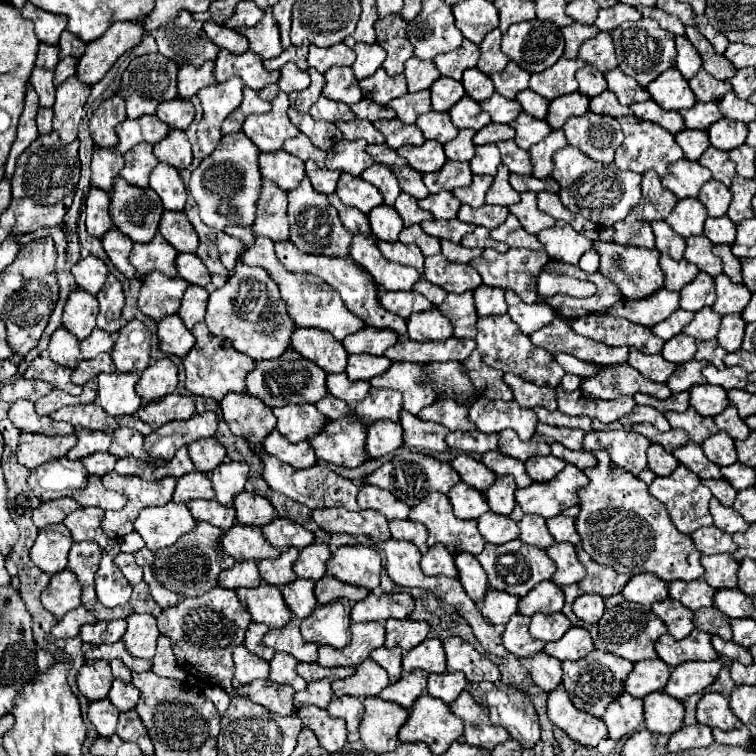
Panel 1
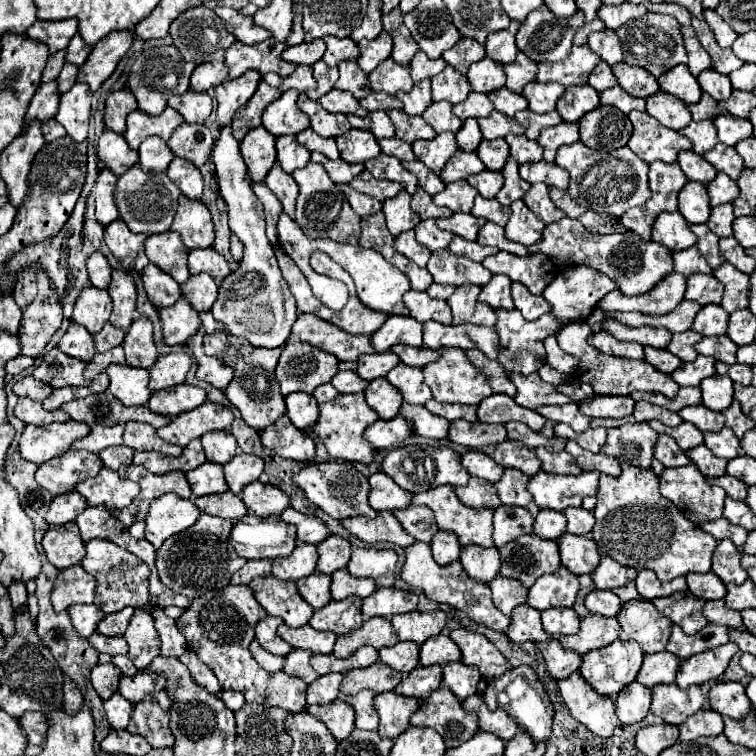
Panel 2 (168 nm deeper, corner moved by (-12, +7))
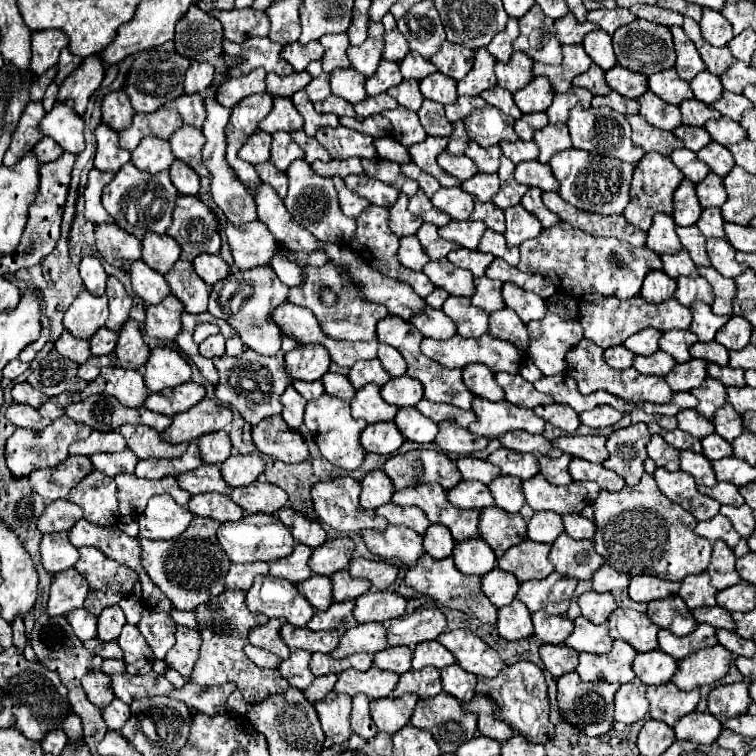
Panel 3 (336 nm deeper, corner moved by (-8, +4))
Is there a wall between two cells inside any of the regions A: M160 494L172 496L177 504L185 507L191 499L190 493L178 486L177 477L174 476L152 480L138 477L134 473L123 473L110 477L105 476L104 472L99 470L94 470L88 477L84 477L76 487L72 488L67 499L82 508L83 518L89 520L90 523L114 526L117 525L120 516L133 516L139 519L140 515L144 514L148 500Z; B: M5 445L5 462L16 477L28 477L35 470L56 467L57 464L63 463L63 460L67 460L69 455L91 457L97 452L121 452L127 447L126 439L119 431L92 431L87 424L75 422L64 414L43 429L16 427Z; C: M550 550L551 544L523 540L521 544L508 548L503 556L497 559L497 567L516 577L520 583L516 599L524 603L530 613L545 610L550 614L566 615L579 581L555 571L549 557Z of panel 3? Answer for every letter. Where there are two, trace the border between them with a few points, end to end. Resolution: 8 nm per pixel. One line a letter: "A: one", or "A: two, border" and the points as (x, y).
A: two, border (113, 476), (116, 485), (118, 513), (120, 515)
B: two, border (92, 431), (86, 437), (73, 442), (68, 447), (69, 454)
C: two, border (554, 571), (543, 578), (527, 579), (520, 583)

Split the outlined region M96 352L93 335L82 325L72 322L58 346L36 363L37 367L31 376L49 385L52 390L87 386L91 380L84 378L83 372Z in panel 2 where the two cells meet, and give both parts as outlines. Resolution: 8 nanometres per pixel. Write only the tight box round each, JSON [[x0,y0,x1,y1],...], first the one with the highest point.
[[57,322,97,362],[31,346,91,390]]

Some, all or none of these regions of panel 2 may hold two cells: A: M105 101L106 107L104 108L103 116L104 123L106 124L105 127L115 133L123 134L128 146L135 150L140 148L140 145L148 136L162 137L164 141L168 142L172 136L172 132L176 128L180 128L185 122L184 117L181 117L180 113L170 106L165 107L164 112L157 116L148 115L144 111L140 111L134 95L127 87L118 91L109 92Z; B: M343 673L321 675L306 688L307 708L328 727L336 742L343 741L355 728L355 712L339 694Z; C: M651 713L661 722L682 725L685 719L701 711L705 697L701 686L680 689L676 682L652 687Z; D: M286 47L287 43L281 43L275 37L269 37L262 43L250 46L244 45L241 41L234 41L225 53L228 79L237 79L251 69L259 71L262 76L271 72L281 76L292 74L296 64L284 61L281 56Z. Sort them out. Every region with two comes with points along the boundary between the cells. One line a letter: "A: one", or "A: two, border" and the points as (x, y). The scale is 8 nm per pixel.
A: two, border (137, 109), (132, 110), (127, 115), (123, 133)
B: two, border (339, 694), (330, 702), (309, 704), (307, 706)
C: one
D: one

